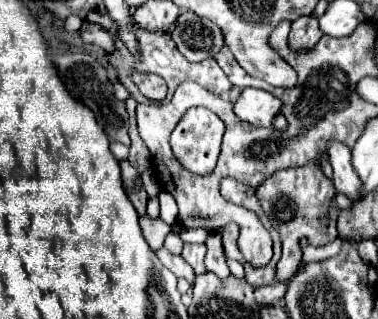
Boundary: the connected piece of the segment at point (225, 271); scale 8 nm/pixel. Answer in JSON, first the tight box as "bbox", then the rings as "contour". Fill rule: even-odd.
{"bbox":[205,233,231,279],"contour":[[[213,233],[207,241],[207,257],[205,257],[205,265],[207,265],[207,271],[213,271],[217,277],[225,279],[227,275],[231,275],[229,271],[229,265],[225,261],[225,255],[221,251],[221,241],[219,241],[219,235]]]}

